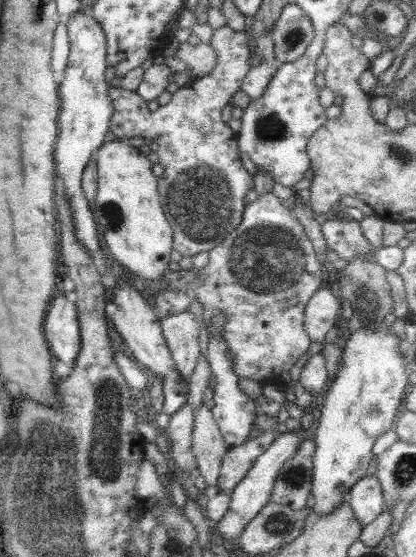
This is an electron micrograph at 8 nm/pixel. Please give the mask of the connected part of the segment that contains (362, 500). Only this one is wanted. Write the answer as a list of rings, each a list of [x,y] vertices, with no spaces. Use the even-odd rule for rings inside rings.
[[[366,475],[359,479],[350,488],[347,500],[362,528],[383,512],[385,504],[382,487],[375,475]]]

